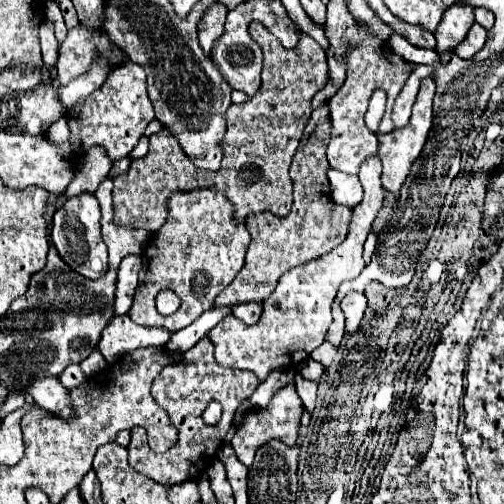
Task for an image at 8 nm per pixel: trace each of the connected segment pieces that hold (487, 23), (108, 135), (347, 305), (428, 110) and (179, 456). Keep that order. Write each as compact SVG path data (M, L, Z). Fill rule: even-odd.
M477 7L477 9L475 9L475 21L477 21L479 25L483 25L485 29L491 29L491 27L493 27L493 21L495 21L495 17L493 17L493 13L491 13L489 9Z
M125 61L115 71L109 73L107 81L91 93L77 109L75 113L67 115L68 125L71 130L71 154L74 157L81 156L90 147L105 145L107 155L111 161L117 161L121 157L127 157L131 149L137 145L139 137L145 133L145 127L153 119L153 105L147 97L147 83L145 83L145 71L141 65L135 65L133 61Z
M347 293L341 301L341 309L345 313L345 329L347 333L355 333L361 319L363 319L363 313L365 313L365 307L367 307L367 299L363 293Z
M425 77L421 81L415 105L413 105L413 115L409 119L409 123L403 129L395 129L391 133L381 135L379 133L379 157L383 161L383 175L381 175L381 183L389 193L399 193L401 185L407 179L407 173L413 165L413 161L421 155L423 145L429 137L431 131L431 119L433 119L433 97L435 97L435 81L431 77Z
M203 335L201 341L195 343L189 351L185 351L181 357L183 357L183 361L163 367L163 371L154 380L151 388L153 398L169 411L169 419L175 425L175 429L179 431L177 443L169 451L157 455L147 445L145 429L133 427L131 429L131 443L127 445L129 465L135 471L139 471L163 485L183 483L183 481L195 479L207 471L207 465L211 465L211 461L215 459L219 445L225 443L225 435L227 435L227 429L231 429L235 409L259 385L259 379L251 373L243 373L241 369L225 369L225 367L217 365L213 359L213 345L209 341L209 335ZM211 399L223 401L223 417L217 425L207 425L201 417L203 409L207 407L207 403Z

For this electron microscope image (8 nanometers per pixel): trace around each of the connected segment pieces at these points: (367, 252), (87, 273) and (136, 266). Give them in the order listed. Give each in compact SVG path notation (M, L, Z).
M373 230L370 231L363 247L363 259L366 264L370 263L371 257L375 252L375 247L377 245L377 234Z
M91 193L67 197L63 207L59 207L53 215L51 235L59 255L73 271L79 271L87 279L99 279L103 277L103 273L107 273L107 247L103 243L99 221L101 221L99 201Z
M134 254L124 257L121 261L115 291L115 315L123 315L129 311L142 266L142 257Z

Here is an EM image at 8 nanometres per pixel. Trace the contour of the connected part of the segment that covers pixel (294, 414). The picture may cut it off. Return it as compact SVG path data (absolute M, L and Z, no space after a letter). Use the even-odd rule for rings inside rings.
M283 387L281 391L275 393L275 397L271 399L271 403L267 407L257 407L253 411L247 413L245 417L245 423L241 429L237 429L235 437L231 439L231 447L235 449L239 461L247 467L251 467L253 463L253 457L255 457L255 447L261 447L263 443L271 441L271 439L281 439L285 441L287 445L293 445L297 441L297 427L299 427L299 419L301 419L301 409L303 409L303 403L295 391L295 387Z

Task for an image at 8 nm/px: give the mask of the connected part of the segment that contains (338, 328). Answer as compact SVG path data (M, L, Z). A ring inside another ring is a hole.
M335 305L335 311L333 311L333 323L331 323L331 327L329 327L329 331L327 331L327 341L331 343L331 345L339 345L341 343L341 339L343 339L343 333L345 333L345 329L343 329L343 313L341 313L341 309Z

